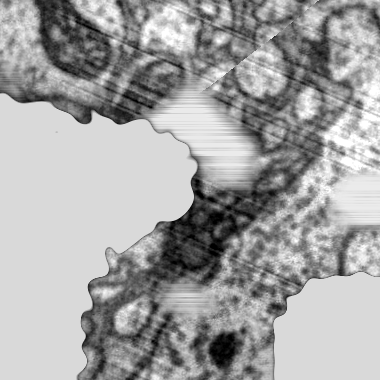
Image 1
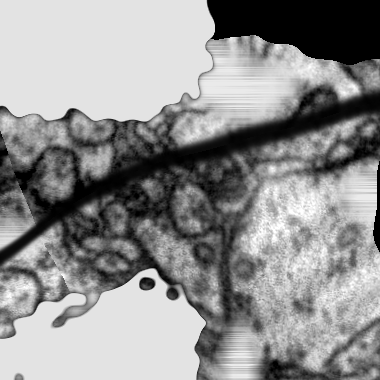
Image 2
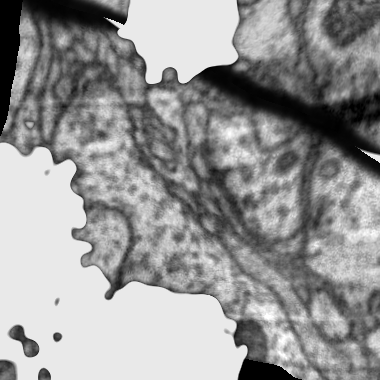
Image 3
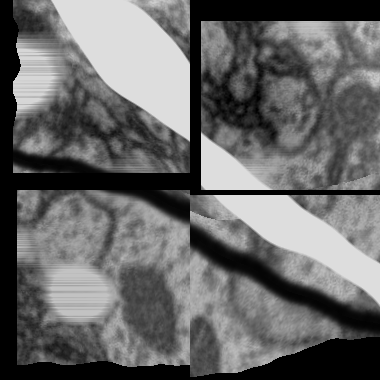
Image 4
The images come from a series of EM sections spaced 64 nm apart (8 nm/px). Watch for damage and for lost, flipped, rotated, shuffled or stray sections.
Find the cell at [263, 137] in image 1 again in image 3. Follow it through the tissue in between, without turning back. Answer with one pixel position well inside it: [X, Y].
[196, 116]

